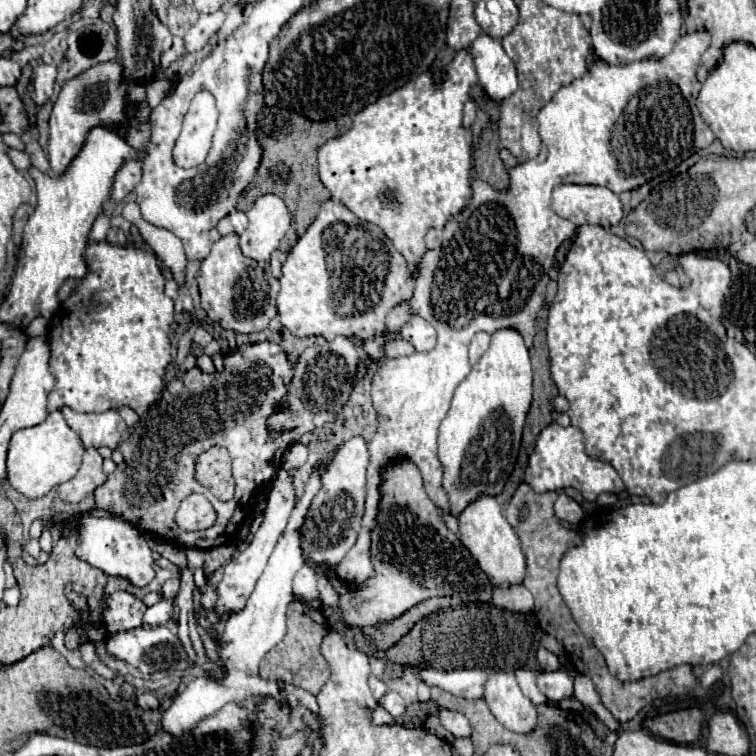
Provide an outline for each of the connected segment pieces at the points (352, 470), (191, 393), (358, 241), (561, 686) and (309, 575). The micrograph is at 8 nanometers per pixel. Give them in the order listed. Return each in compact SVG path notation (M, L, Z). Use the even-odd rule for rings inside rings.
M354 437L346 441L328 463L324 475L320 477L320 491L316 499L312 499L312 507L304 519L302 547L308 561L320 567L336 567L340 559L350 551L360 533L360 523L364 517L364 501L366 501L366 467L370 463L370 453L366 441L362 437Z
M264 341L228 353L224 357L224 367L222 373L212 375L194 367L182 379L174 379L164 387L162 399L150 407L138 427L132 429L130 437L118 445L124 463L118 465L116 471L108 475L108 481L94 491L96 509L104 509L114 517L136 525L142 533L154 533L162 541L168 539L166 543L174 543L176 547L190 549L200 547L200 543L204 547L216 547L234 539L246 511L250 509L256 487L276 475L282 465L282 455L292 441L290 433L272 439L266 431L268 415L286 403L292 363L280 345ZM214 445L226 447L234 463L236 499L226 503L212 495L210 489L202 487L194 477L196 459ZM198 491L212 501L218 521L204 533L194 531L182 535L174 521L178 503Z
M328 199L322 203L320 207L320 213L316 215L314 223L306 229L306 233L298 239L298 243L292 247L292 251L288 253L288 259L286 263L282 265L282 277L280 277L280 293L278 293L278 315L280 315L280 321L286 329L290 329L294 335L298 337L310 337L310 335L322 335L326 341L332 341L334 337L338 335L344 335L344 337L358 337L362 341L368 341L368 339L376 339L376 337L382 337L386 333L386 325L384 325L384 319L386 319L386 313L412 297L412 291L414 291L414 279L412 275L408 275L408 267L406 267L406 259L404 255L400 255L394 247L392 247L392 241L384 235L384 231L380 231L380 227L372 225L372 223L364 223L362 219L358 219L356 215L352 215L352 211L348 211L348 207L344 207L344 203L336 201L336 199Z
M554 671L554 673L538 673L538 689L550 699L550 701L560 701L562 697L572 695L572 677L568 677L564 671Z
M304 565L294 577L294 595L298 601L302 601L314 609L320 609L322 601L320 601L320 591L318 591L316 583L318 583L318 575L316 575L314 567Z

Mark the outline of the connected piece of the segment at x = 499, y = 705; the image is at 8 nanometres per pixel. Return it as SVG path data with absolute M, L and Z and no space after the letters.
M512 673L490 675L484 691L484 699L494 717L514 733L532 733L538 723L536 705L522 693Z

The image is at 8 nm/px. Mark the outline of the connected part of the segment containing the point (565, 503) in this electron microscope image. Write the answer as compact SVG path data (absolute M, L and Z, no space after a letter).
M560 493L558 499L556 499L556 505L554 505L554 511L556 511L556 517L562 519L562 521L568 521L570 525L580 525L582 519L584 519L584 511L582 507L570 499L568 495Z

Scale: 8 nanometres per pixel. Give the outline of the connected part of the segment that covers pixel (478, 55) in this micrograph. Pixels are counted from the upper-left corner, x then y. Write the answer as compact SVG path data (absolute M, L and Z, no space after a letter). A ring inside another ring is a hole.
M480 35L472 43L470 53L474 57L480 85L490 99L504 101L520 87L518 69L514 67L514 61L504 53L498 39Z

